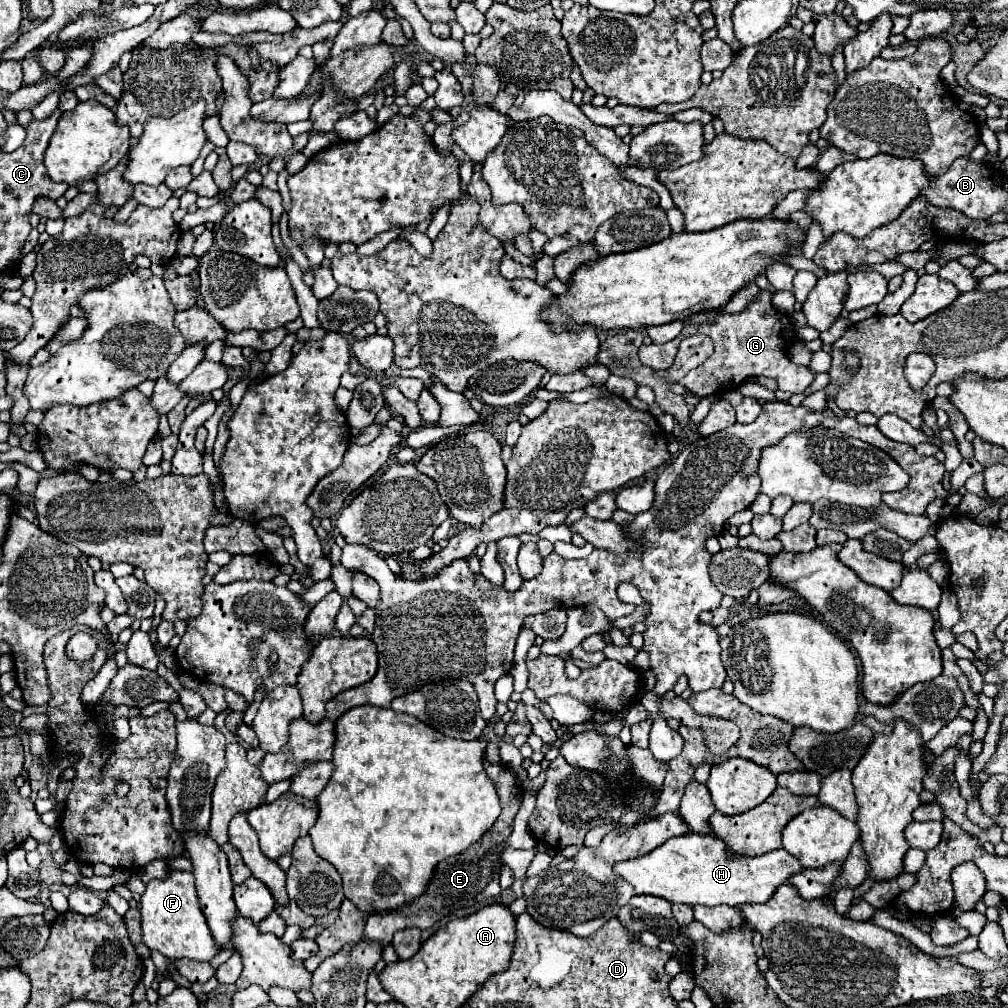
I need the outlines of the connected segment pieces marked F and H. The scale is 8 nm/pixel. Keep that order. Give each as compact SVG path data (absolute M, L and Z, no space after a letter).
M172 870L168 880L152 880L146 886L146 892L140 900L142 908L142 942L150 950L158 950L170 960L190 958L190 960L210 960L220 952L220 946L214 942L212 932L208 930L206 918L196 900L194 876L192 872Z
M694 832L670 838L650 854L630 862L618 862L614 866L614 872L628 880L636 894L652 894L690 906L728 904L734 908L750 902L770 900L778 886L788 884L788 878L802 870L802 864L798 864L798 860L794 860L794 856L790 856L784 848L762 856L736 856L728 852L720 838Z

